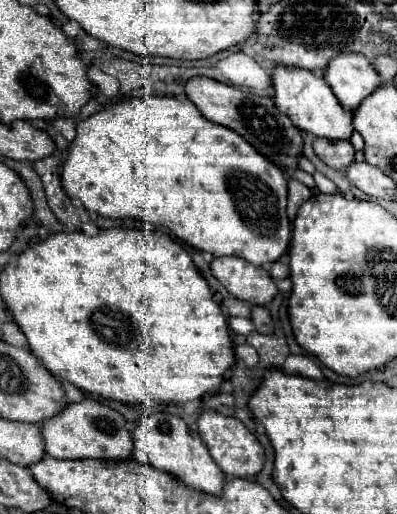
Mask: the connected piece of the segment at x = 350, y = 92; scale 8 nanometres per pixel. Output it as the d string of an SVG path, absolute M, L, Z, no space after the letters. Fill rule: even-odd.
M343 52L329 60L325 66L325 80L337 100L349 110L357 108L361 98L371 94L375 86L381 84L373 64L357 52Z

